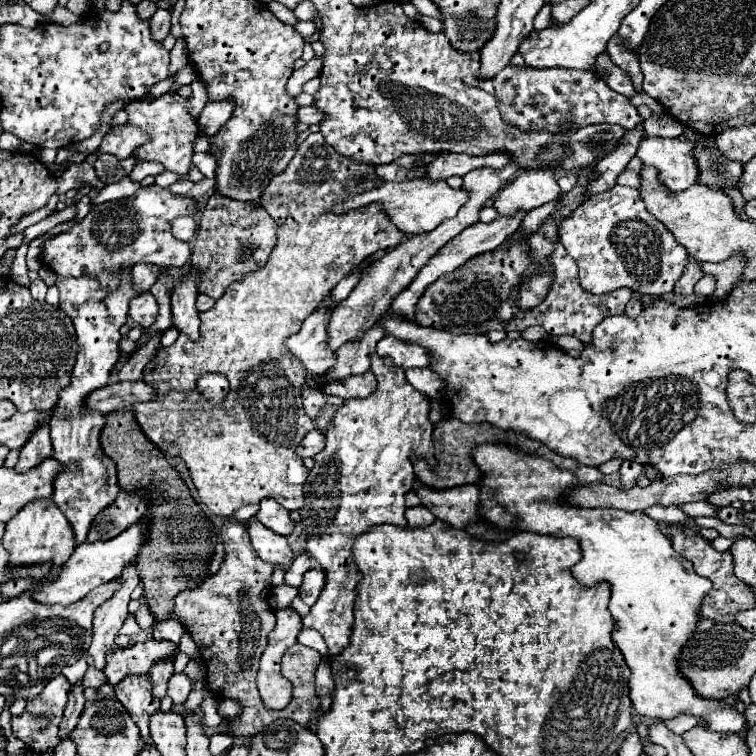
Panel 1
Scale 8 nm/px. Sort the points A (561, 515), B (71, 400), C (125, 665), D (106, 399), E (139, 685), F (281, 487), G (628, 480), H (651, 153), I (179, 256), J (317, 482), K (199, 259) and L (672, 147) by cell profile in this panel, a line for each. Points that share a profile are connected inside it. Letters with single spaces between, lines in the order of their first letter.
A
B
C
D
E
F
G
H L
I
J
K

